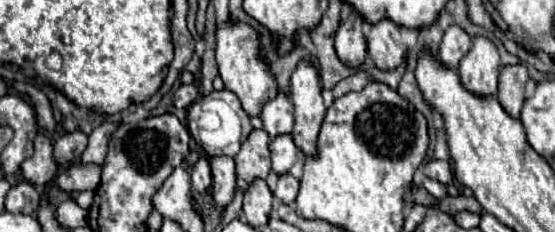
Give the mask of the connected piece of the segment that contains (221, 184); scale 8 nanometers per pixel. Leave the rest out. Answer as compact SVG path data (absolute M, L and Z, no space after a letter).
M218 156L218 158L210 158L208 162L210 162L210 172L212 172L212 198L222 210L232 200L234 190L236 190L234 160L226 156Z

